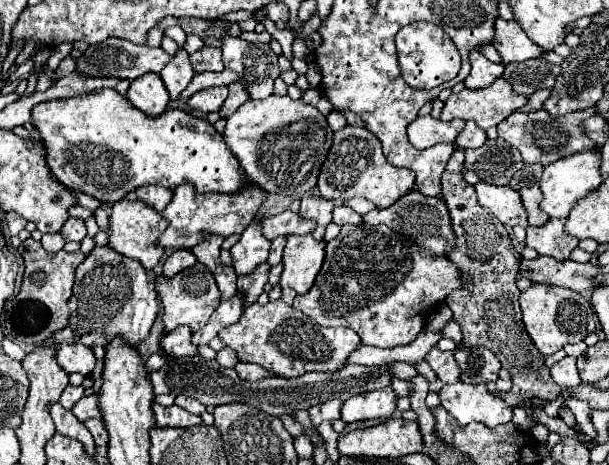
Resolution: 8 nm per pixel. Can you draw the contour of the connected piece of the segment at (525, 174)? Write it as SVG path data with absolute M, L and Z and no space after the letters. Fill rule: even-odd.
M525 165L521 171L517 171L517 179L513 179L513 183L509 183L509 187L513 187L515 191L521 193L523 197L523 205L529 213L529 223L533 227L541 227L549 221L549 215L541 211L539 203L543 201L543 191L541 191L541 175L543 175L543 167L541 165Z

